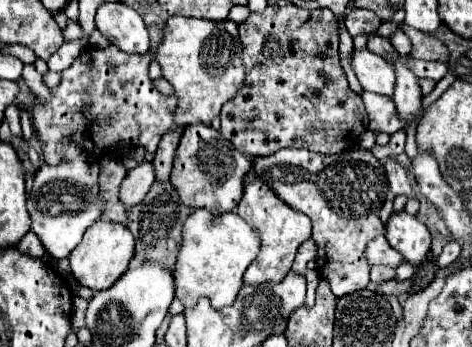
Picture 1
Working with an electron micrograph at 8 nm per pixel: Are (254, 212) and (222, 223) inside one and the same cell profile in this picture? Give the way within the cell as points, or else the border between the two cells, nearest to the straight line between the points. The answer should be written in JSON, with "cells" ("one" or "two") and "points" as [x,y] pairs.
{"cells":"two","points":[[235,212],[257,231],[260,240],[259,254],[251,262],[243,276],[242,281],[244,285]]}

